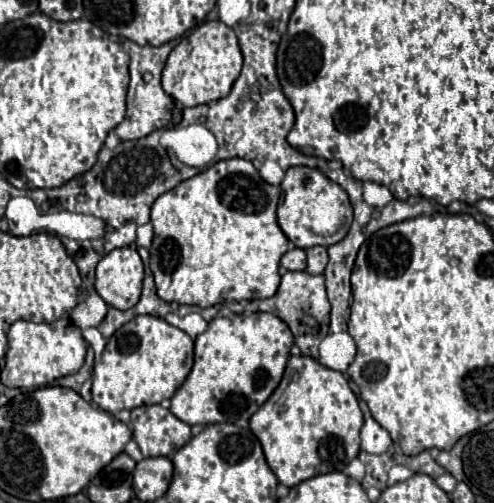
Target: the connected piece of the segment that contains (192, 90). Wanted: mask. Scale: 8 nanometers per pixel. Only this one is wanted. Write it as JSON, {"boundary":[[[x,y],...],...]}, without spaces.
{"boundary":[[[207,20],[193,28],[169,54],[161,86],[163,90],[183,106],[209,104],[213,100],[225,98],[231,92],[233,82],[239,78],[243,66],[243,56],[237,44],[233,28],[221,24],[219,20]]]}

